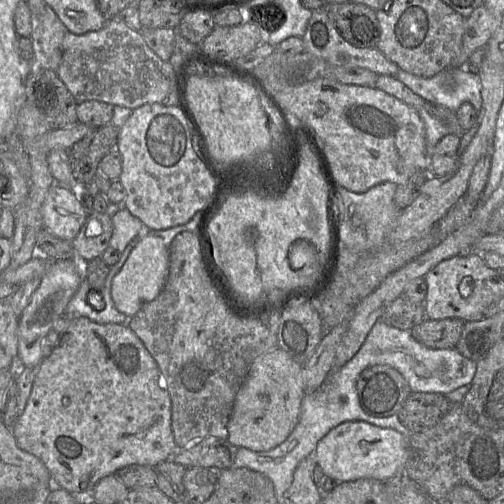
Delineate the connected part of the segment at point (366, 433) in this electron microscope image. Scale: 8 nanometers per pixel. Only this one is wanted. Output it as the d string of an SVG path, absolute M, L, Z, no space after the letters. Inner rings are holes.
M344 422L318 442L313 458L328 478L338 482L362 478L386 482L405 471L409 459L408 438L396 430L366 422Z

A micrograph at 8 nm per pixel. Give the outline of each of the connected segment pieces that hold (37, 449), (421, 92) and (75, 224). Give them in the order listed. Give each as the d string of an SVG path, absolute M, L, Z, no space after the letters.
M86 317L72 318L68 328L59 333L59 339L51 355L42 359L36 369L32 391L26 407L11 427L17 445L24 451L38 457L49 470L52 483L71 494L84 499L91 499L95 485L104 477L128 465L143 465L155 468L167 461L178 451L171 425L171 399L162 382L162 375L157 363L145 348L142 341L126 324L98 324Z
M448 67L429 78L422 78L399 69L395 77L423 99L442 105L454 112L464 102L469 102L477 112L482 106L480 76L469 72L465 67Z
M52 185L42 205L43 227L53 236L72 241L89 216L78 198L78 191Z

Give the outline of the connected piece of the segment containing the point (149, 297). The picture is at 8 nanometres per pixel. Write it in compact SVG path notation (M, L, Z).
M153 234L144 235L112 280L111 297L116 309L127 317L132 317L145 304L154 300L164 288L169 265L169 248L164 240Z

